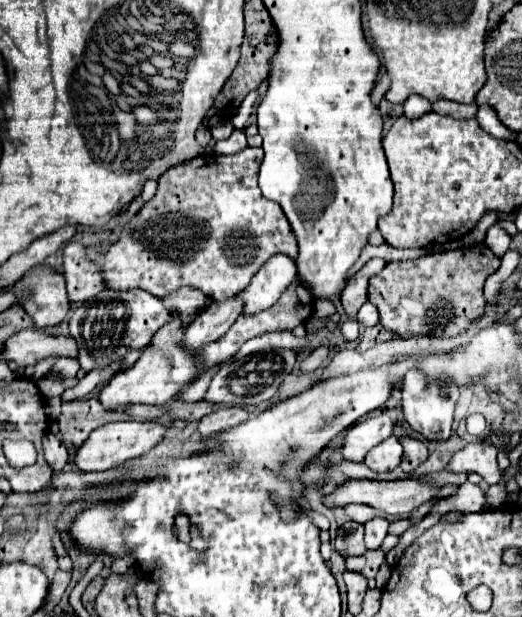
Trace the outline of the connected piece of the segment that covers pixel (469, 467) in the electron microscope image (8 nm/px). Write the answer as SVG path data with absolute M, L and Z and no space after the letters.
M470 442L452 456L452 460L448 462L448 470L476 472L488 484L496 484L500 480L496 454L498 454L498 448L490 446L488 442Z

